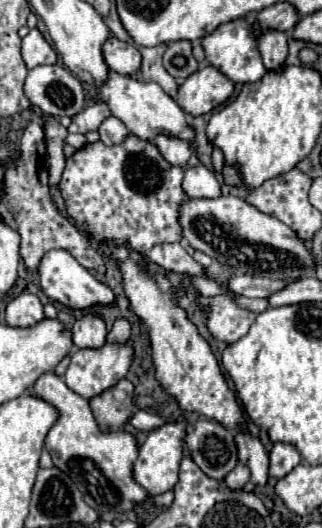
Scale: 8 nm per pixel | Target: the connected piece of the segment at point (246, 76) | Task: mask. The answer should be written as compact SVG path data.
M233 19L219 25L215 33L209 33L207 37L201 39L201 45L205 49L207 63L225 73L233 83L255 83L267 71L257 49L257 39L251 35L251 23L247 19Z

